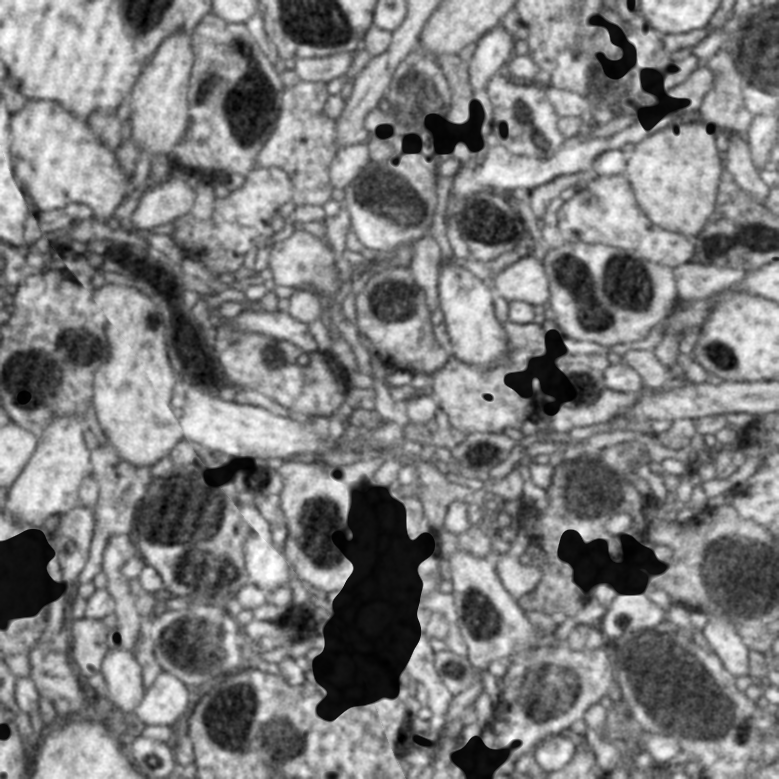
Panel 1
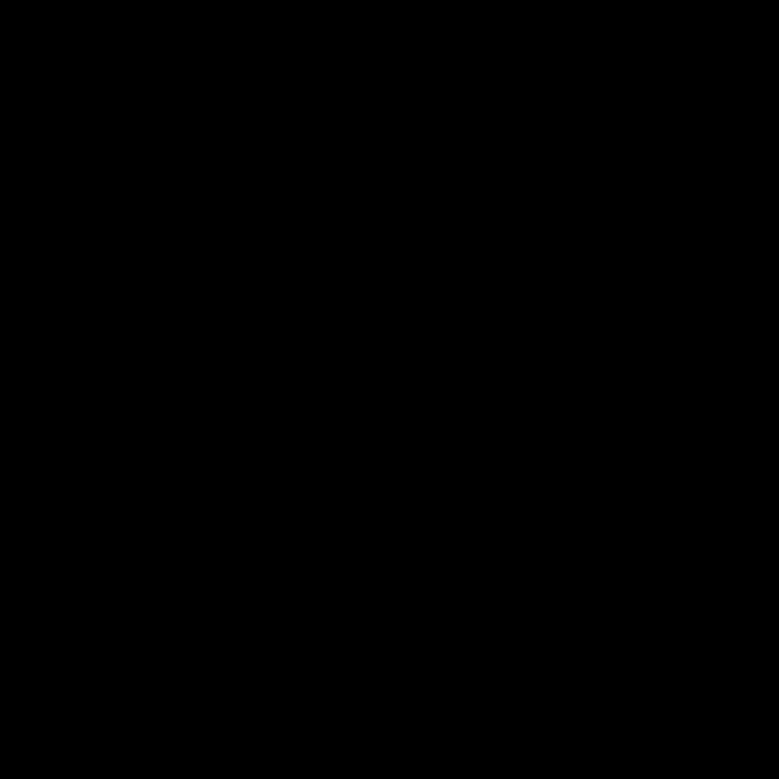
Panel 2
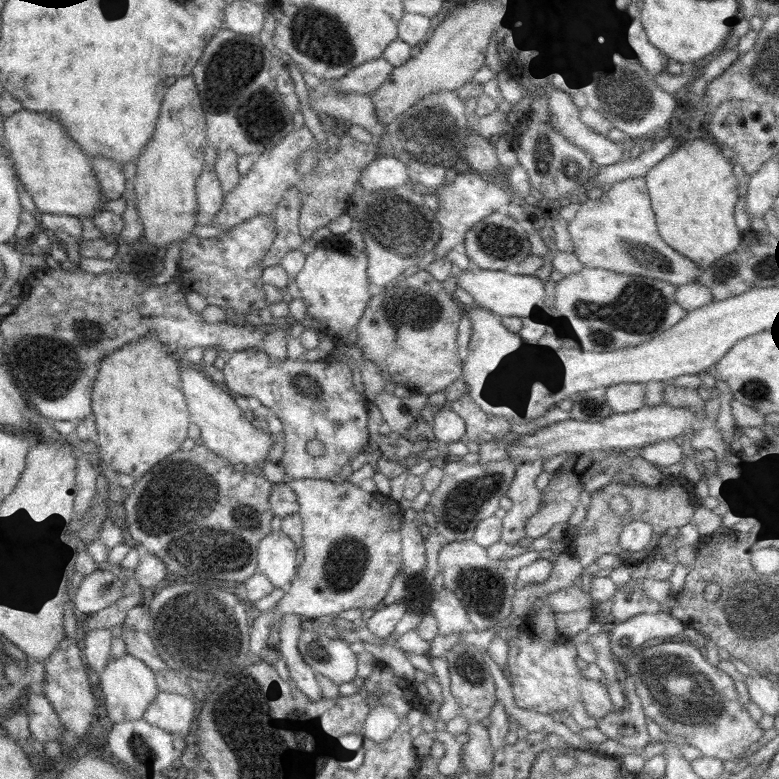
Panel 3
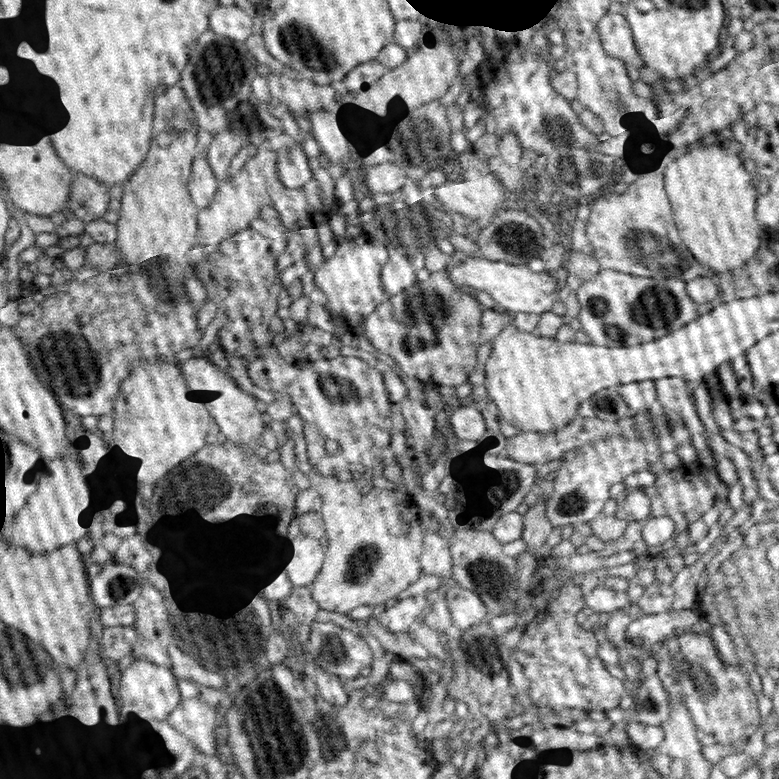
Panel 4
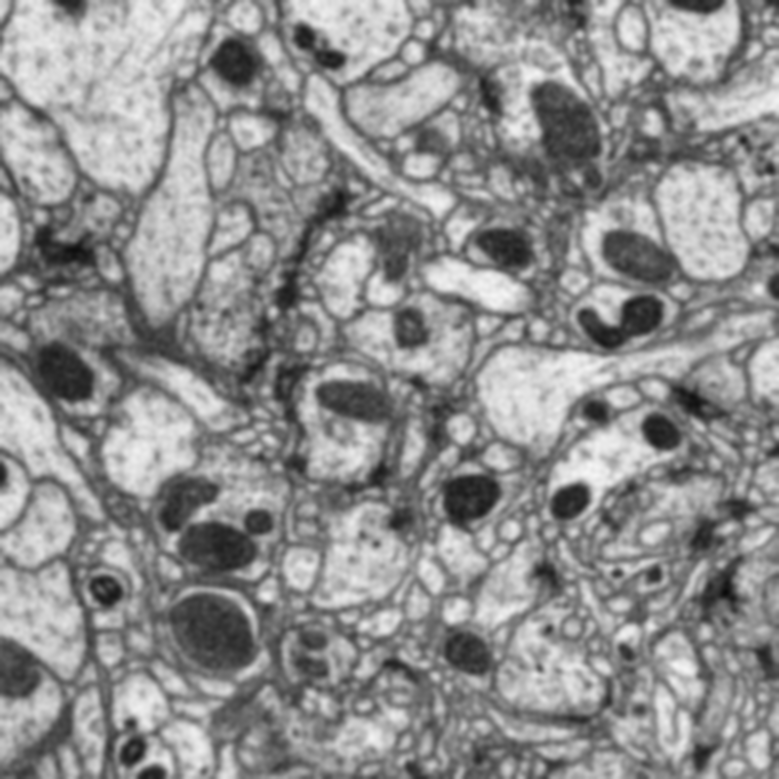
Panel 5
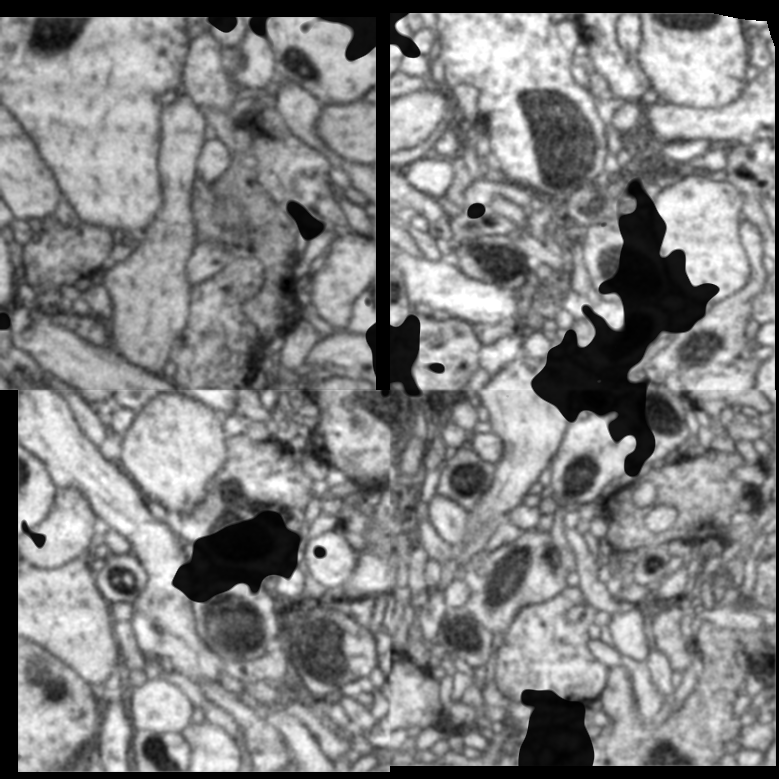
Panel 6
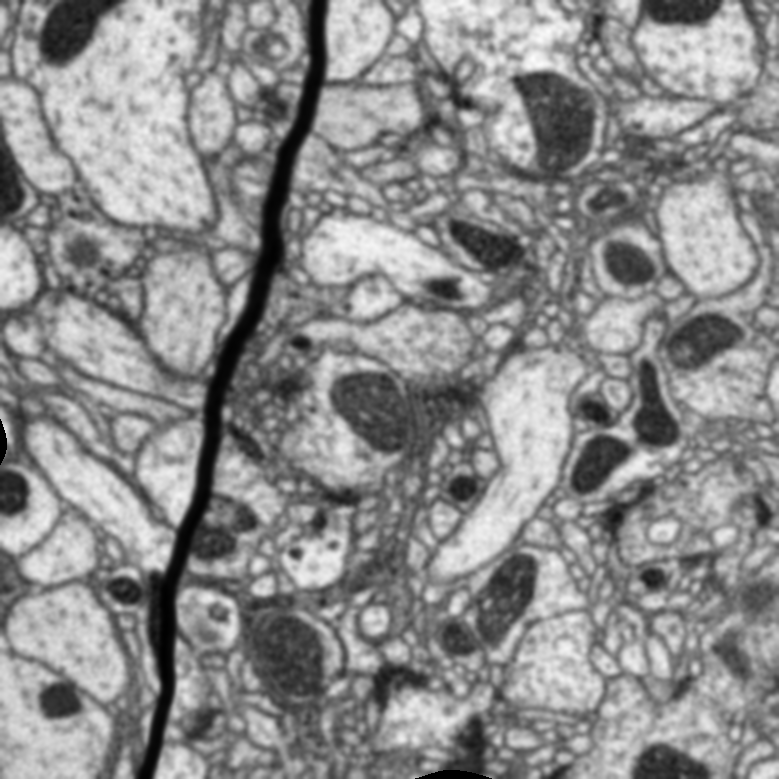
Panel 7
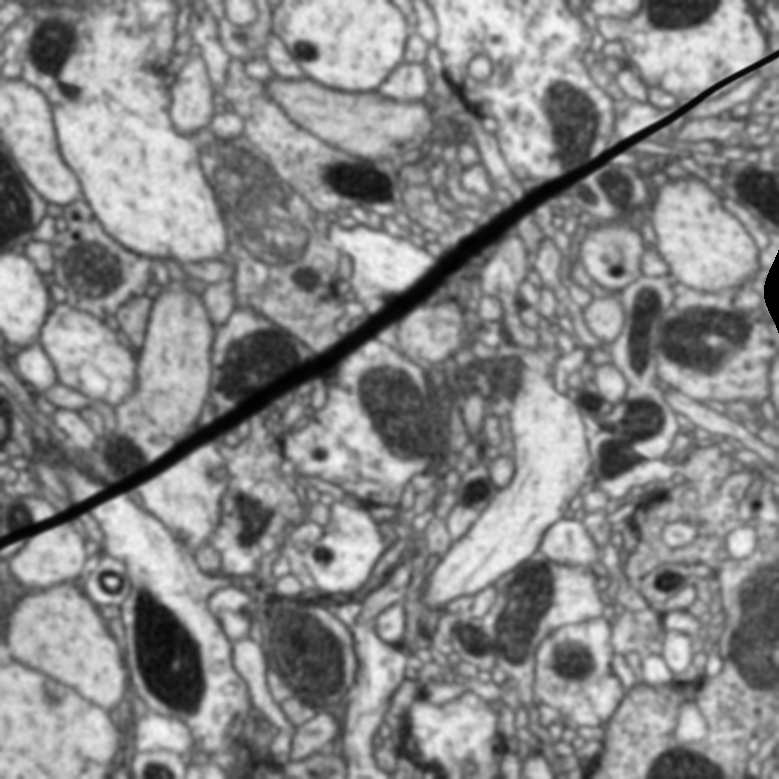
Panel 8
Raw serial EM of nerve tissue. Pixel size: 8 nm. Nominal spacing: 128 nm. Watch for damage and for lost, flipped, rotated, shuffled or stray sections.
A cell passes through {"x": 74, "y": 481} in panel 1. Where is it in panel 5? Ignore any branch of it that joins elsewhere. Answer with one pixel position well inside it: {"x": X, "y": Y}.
{"x": 49, "y": 526}

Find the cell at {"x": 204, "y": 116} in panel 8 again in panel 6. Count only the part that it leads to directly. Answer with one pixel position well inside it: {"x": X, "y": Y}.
{"x": 150, "y": 295}

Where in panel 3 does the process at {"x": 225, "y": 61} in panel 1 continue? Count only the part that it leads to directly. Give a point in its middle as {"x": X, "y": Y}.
{"x": 244, "y": 112}

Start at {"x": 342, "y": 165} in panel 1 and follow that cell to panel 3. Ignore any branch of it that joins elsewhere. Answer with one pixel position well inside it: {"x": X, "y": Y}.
{"x": 385, "y": 173}

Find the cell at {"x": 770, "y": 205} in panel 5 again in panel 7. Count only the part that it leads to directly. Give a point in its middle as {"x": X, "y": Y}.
{"x": 718, "y": 365}

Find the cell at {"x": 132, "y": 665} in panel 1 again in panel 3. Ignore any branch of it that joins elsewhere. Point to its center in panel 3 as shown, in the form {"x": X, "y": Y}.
{"x": 130, "y": 687}

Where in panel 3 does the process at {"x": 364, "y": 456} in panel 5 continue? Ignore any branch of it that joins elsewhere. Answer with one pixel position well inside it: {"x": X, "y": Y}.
{"x": 316, "y": 401}

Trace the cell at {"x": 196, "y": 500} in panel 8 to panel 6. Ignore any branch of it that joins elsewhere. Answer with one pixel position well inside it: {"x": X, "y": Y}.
{"x": 175, "y": 446}

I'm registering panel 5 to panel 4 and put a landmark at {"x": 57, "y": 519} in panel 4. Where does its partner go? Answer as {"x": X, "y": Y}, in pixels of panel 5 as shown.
{"x": 43, "y": 523}

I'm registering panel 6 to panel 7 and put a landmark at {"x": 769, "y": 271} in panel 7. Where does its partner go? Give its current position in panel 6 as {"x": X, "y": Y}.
{"x": 767, "y": 284}

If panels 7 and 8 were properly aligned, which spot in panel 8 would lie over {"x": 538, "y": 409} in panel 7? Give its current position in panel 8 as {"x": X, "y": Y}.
{"x": 550, "y": 407}

